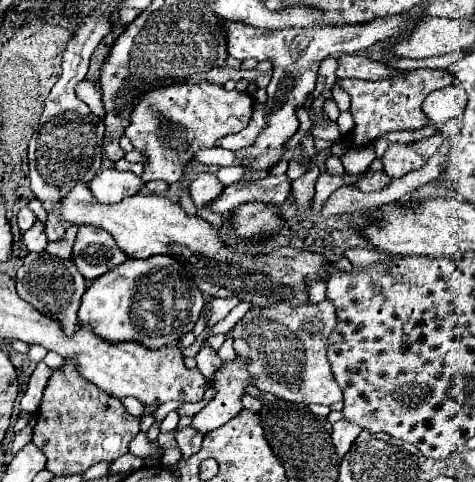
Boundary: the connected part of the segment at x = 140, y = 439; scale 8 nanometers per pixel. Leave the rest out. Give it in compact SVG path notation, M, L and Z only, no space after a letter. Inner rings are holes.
M138 433L138 435L134 437L134 441L130 443L130 453L136 455L136 457L148 457L148 455L160 457L160 455L162 455L158 443L150 443L148 437L146 437L146 433Z

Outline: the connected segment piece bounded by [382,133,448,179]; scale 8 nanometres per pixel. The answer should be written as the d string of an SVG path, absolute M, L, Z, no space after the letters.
M438 133L434 137L418 141L414 145L390 145L386 155L382 157L386 173L398 179L398 177L406 175L408 171L420 169L442 147L444 141L448 141L448 139Z

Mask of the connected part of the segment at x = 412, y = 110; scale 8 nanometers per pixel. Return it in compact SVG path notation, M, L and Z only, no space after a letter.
M416 69L406 73L406 79L384 79L384 81L362 81L362 79L344 79L339 85L350 95L350 113L354 117L354 129L342 137L348 147L366 147L372 145L378 137L402 131L402 129L422 129L430 119L422 113L422 103L428 93L442 89L452 83L452 75L446 69Z

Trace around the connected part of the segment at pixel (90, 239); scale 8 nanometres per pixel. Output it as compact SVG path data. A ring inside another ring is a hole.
M80 225L74 241L72 261L86 281L100 277L118 263L126 261L126 253L116 247L110 233L92 225Z

